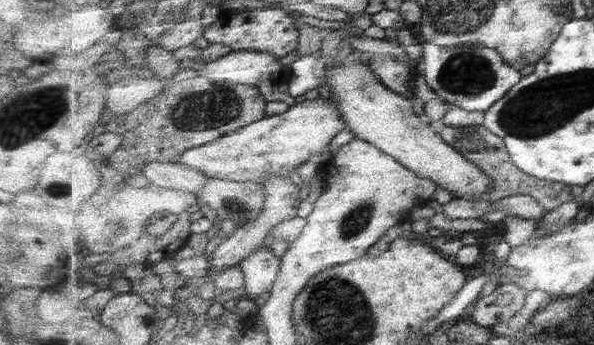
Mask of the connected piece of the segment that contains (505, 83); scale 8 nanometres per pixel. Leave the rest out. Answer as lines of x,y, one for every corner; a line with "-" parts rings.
427,42
423,50
423,74
427,85
450,105
466,111
485,113
523,80
520,69
508,65
497,49
475,45
443,48

